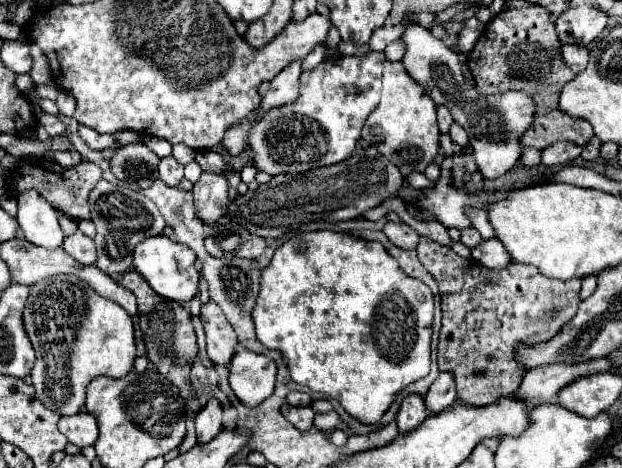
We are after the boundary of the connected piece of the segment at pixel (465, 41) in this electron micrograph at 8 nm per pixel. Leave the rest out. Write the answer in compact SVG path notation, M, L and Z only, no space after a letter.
M462 30L460 34L458 34L458 38L456 38L456 50L460 52L460 54L468 54L468 52L472 52L472 48L474 48L474 44L476 44L476 40L480 38L480 30Z

